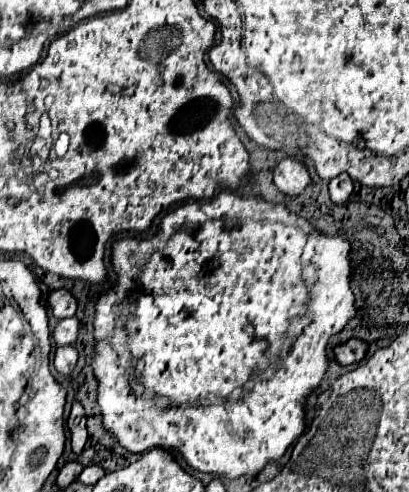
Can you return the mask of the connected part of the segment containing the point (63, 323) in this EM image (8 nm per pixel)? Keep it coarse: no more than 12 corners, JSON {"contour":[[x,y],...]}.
{"contour":[[63,318],[53,330],[57,346],[75,344],[79,320]]}

